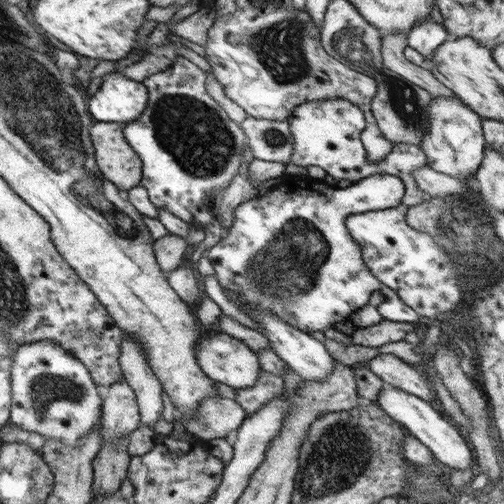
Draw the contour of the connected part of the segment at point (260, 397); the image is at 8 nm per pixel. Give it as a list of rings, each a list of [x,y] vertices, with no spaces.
[[[262,369],[256,385],[252,388],[235,389],[234,391],[235,400],[246,411],[246,417],[250,417],[258,412],[258,409],[262,409],[262,405],[266,405],[266,402],[272,397],[284,394],[285,387],[282,377]]]

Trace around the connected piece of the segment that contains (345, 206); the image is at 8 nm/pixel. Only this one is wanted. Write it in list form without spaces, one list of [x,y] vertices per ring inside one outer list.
[[[284,173],[280,182],[266,194],[255,197],[230,213],[232,227],[205,255],[210,259],[215,277],[223,290],[232,290],[242,302],[260,306],[306,334],[330,330],[336,322],[349,320],[357,309],[371,303],[375,303],[378,312],[386,320],[416,324],[419,314],[402,301],[396,291],[372,274],[362,258],[360,243],[345,226],[345,220],[350,215],[398,206],[404,193],[404,183],[391,174],[370,175],[340,188],[308,176],[289,176]]]

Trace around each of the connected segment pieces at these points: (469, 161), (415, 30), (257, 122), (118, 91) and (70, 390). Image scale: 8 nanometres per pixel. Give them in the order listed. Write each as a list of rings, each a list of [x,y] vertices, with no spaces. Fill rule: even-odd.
[[[456,96],[431,99],[428,106],[427,125],[420,142],[420,148],[426,154],[427,165],[459,181],[473,176],[484,160],[486,141],[481,119]]]
[[[431,18],[417,23],[406,36],[407,45],[416,49],[425,58],[432,58],[436,54],[436,48],[450,39],[450,34],[445,28]]]
[[[248,115],[240,124],[247,136],[247,144],[255,159],[290,163],[294,154],[294,135],[290,123],[282,120],[254,118]]]
[[[118,70],[105,74],[102,86],[91,96],[90,114],[96,121],[130,124],[146,110],[149,93],[143,83],[129,80]]]
[[[42,340],[17,347],[14,354],[12,384],[13,406],[9,423],[14,427],[78,449],[86,435],[90,435],[101,424],[103,400],[98,395],[97,383],[93,381],[89,368],[54,340]]]

